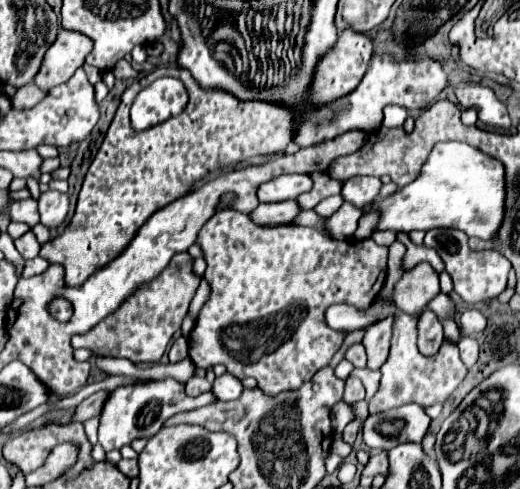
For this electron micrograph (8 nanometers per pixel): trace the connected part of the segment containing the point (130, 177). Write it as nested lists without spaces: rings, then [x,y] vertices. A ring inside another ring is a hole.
[[[160,66],[154,72],[140,76],[122,94],[122,104],[84,178],[70,224],[62,234],[42,244],[40,256],[50,264],[64,266],[66,286],[82,286],[94,270],[108,266],[108,262],[132,242],[146,218],[168,206],[168,202],[188,194],[194,182],[248,158],[284,152],[294,134],[294,116],[294,110],[278,108],[274,104],[240,102],[222,90],[202,90],[184,68]],[[160,76],[182,80],[190,100],[182,114],[138,132],[130,124],[130,106],[136,94]]]

